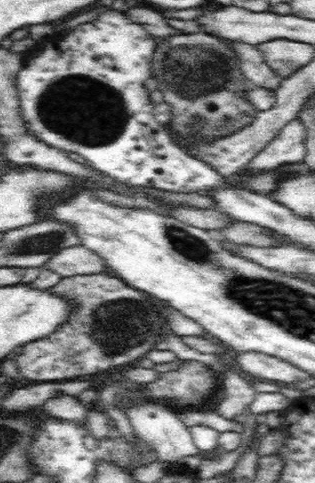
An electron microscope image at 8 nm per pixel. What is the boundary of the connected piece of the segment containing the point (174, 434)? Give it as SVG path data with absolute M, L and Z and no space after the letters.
M144 404L125 411L138 439L148 445L149 452L155 461L179 461L181 457L199 455L199 448L193 442L191 430L179 417L174 416L171 410L157 404Z

